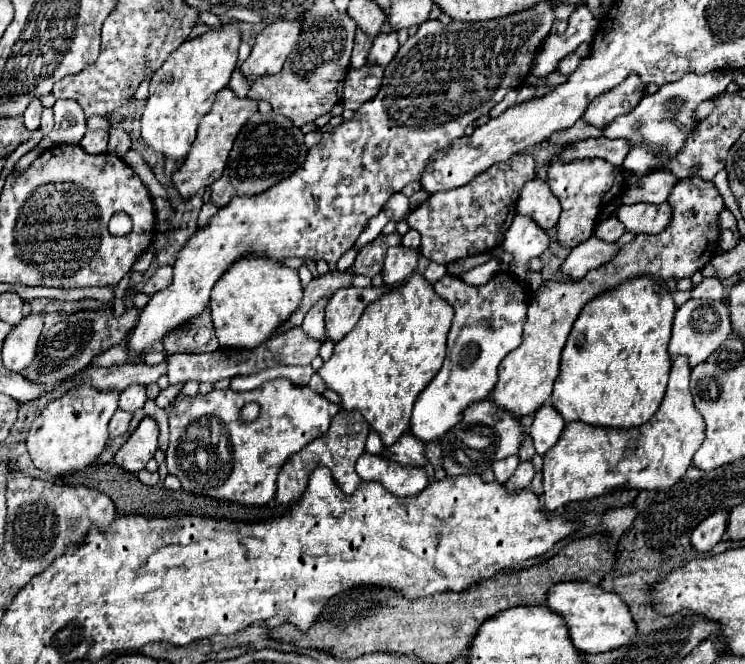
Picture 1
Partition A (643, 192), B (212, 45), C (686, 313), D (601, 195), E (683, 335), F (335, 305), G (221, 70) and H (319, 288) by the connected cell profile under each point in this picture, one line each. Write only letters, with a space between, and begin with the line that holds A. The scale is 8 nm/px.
A
B G
C E
D
F
H

